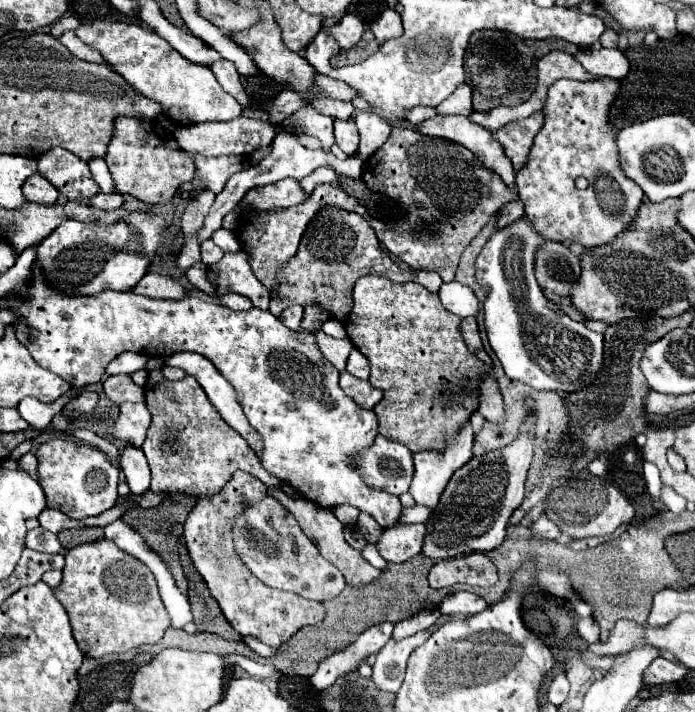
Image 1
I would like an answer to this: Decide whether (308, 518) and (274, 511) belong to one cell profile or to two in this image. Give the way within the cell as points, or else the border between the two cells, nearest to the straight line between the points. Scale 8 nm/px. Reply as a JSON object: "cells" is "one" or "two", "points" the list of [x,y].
{"cells":"two","points":[[268,495],[282,502],[287,507],[287,510],[295,515],[305,536],[315,544],[321,556],[331,562],[341,572],[347,586]]}

